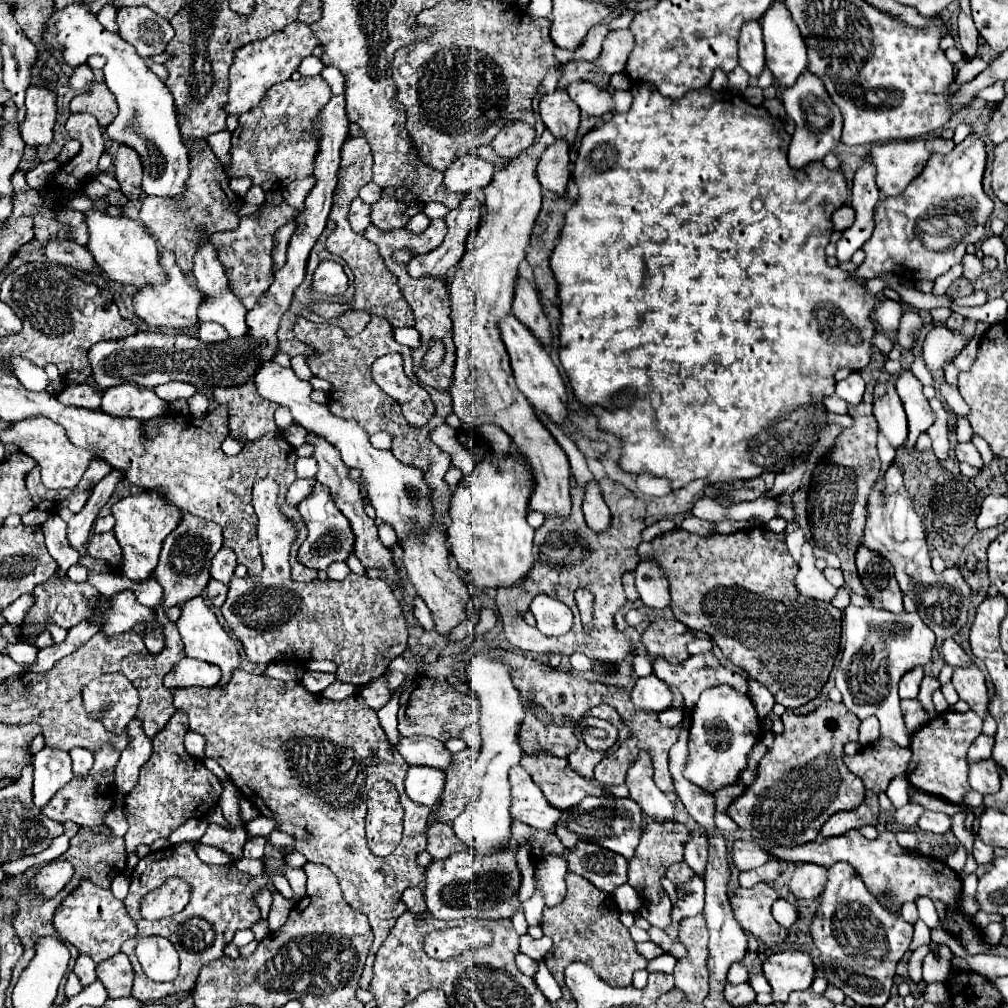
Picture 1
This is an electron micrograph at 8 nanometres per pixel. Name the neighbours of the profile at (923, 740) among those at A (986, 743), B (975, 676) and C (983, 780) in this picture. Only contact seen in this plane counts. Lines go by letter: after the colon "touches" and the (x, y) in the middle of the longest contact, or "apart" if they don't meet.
A: touches (969, 747)
B: touches (975, 713)
C: touches (968, 777)

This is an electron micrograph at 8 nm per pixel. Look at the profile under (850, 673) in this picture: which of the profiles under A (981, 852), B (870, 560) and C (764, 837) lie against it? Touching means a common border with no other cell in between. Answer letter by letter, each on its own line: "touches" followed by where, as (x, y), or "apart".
A: apart
B: touches (887, 609)
C: touches (850, 711)

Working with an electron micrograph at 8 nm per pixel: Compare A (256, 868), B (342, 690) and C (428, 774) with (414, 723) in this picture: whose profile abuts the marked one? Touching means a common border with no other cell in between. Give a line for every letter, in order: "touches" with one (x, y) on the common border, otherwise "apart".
A: apart
B: apart
C: apart

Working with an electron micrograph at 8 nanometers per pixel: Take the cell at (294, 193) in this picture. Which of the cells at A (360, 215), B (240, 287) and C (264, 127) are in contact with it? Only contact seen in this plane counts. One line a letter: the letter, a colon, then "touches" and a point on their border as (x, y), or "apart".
A: apart
B: touches (292, 205)
C: touches (296, 180)

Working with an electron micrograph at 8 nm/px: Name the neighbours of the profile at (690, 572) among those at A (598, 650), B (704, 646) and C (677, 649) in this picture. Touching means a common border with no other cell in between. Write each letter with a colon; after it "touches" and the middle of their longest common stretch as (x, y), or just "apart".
A: touches (638, 552)
B: touches (706, 635)
C: touches (686, 626)

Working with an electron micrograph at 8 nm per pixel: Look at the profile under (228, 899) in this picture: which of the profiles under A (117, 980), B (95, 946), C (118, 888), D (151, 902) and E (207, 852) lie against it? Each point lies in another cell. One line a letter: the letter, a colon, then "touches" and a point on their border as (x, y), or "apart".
A: touches (131, 968)
B: touches (134, 923)
C: touches (128, 887)
D: touches (156, 888)
E: touches (208, 862)

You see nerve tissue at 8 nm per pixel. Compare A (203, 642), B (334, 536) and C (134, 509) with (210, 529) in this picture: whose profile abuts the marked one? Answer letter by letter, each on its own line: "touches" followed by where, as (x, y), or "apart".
A: touches (190, 598)
B: apart
C: touches (163, 541)

